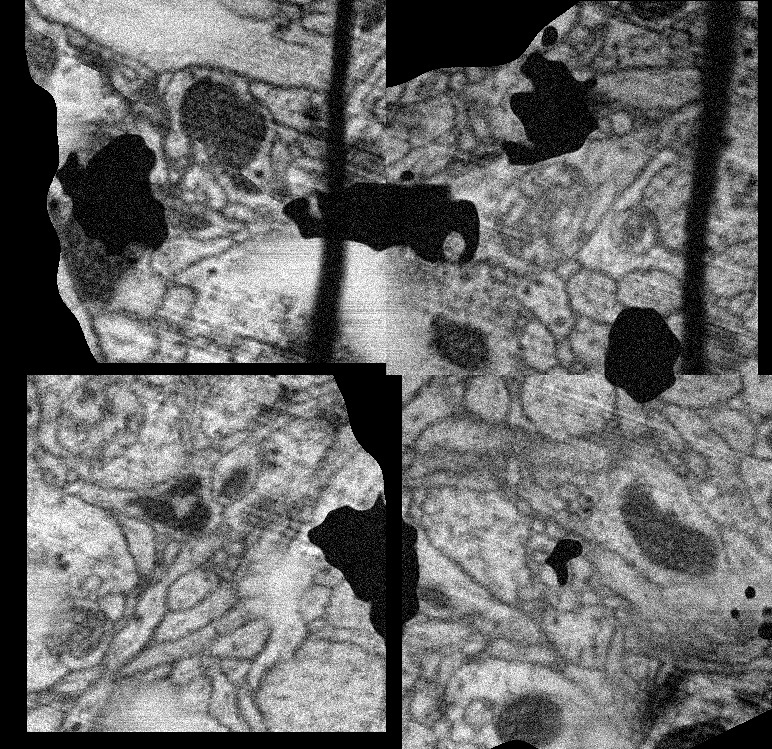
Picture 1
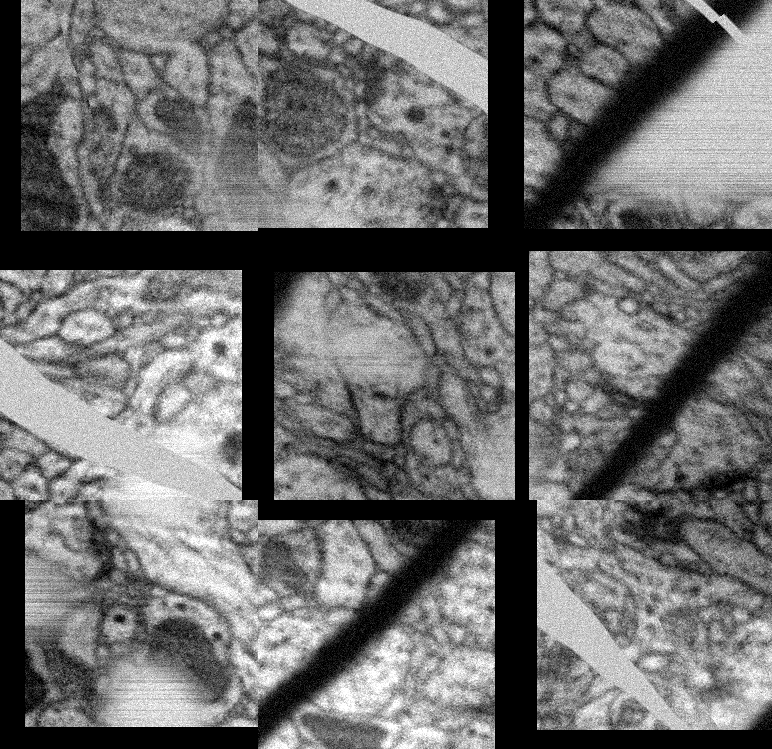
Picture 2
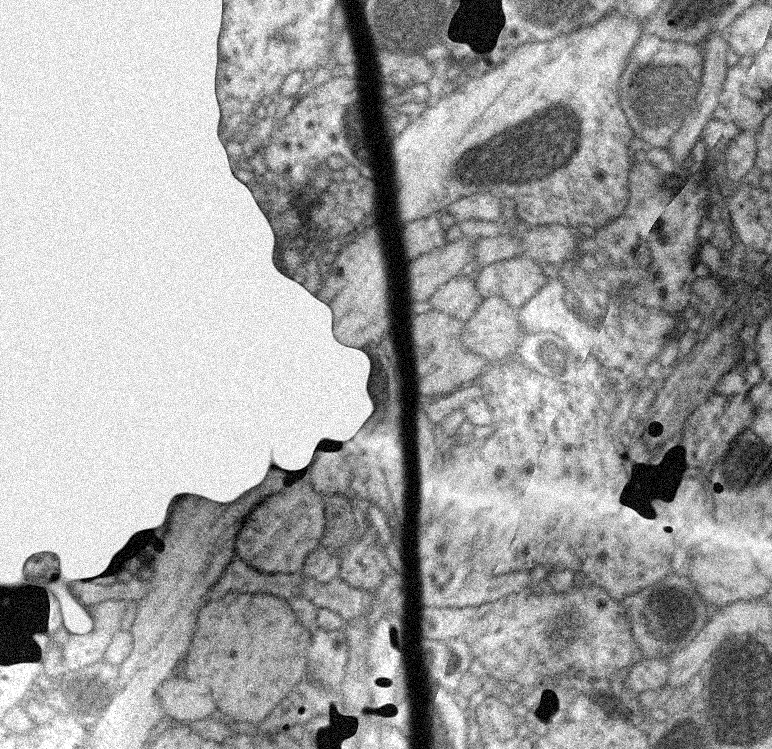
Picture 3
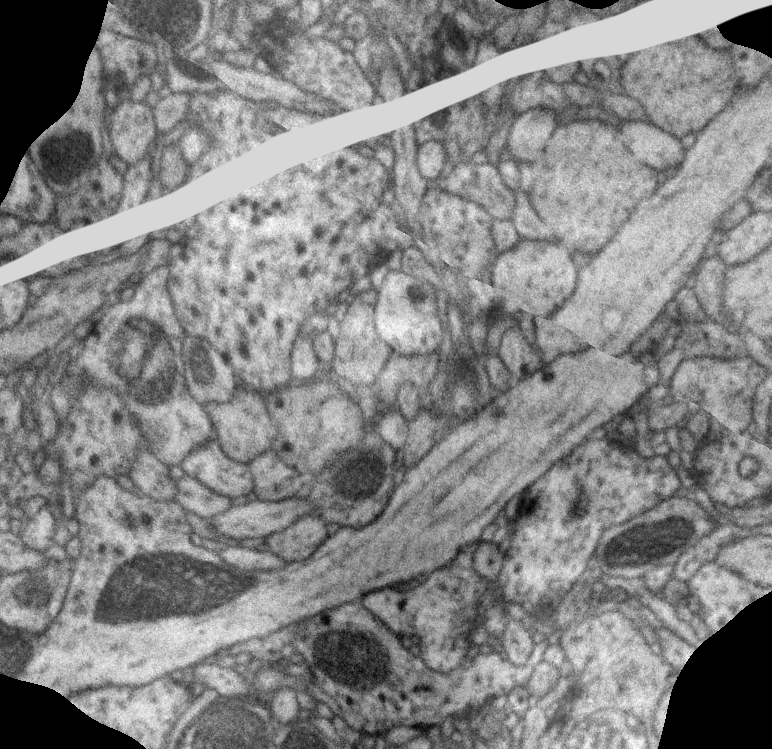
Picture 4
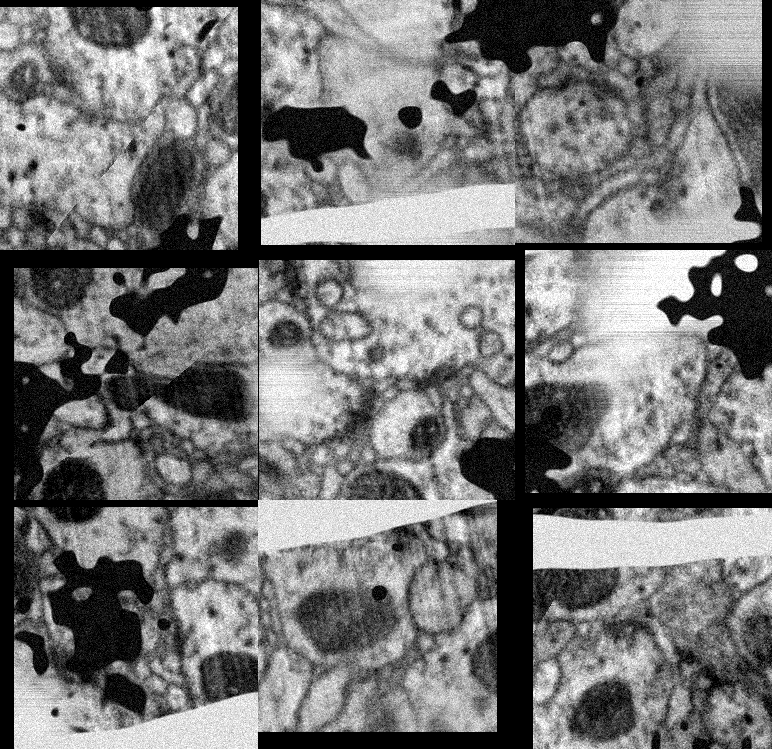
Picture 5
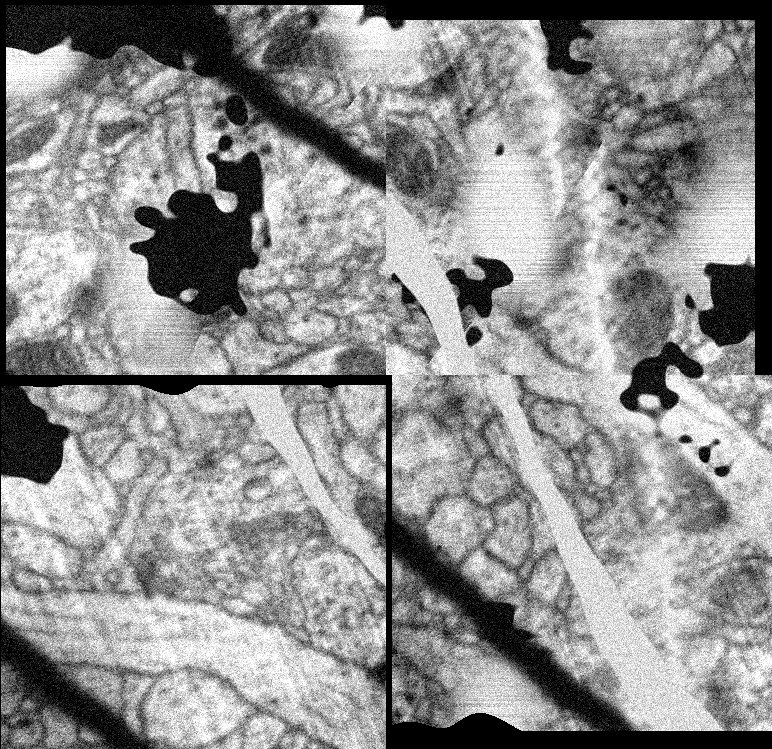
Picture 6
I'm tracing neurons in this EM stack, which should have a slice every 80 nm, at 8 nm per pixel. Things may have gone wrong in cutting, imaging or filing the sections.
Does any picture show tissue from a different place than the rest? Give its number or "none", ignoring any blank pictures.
5

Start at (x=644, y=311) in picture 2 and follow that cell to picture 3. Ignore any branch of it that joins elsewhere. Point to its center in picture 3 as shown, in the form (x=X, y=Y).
(x=250, y=63)

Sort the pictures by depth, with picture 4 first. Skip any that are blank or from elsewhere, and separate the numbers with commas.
4, 6, 3, 1, 2

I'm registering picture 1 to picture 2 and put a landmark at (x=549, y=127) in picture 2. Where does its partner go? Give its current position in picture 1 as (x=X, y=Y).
(x=283, y=20)

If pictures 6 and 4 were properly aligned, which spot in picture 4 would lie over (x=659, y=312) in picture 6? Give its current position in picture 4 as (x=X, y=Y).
(x=347, y=679)

